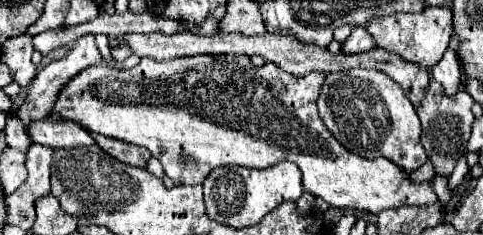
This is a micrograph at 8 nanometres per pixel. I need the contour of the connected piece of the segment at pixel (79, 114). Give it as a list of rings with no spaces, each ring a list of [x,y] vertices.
[[[195,55],[195,57],[181,57],[181,59],[163,61],[163,63],[153,61],[153,59],[147,57],[147,59],[141,59],[141,63],[137,67],[123,69],[123,71],[115,71],[115,69],[107,69],[107,67],[87,67],[87,69],[83,69],[81,73],[77,73],[59,91],[59,97],[57,97],[55,105],[51,107],[51,113],[59,115],[63,119],[71,119],[71,121],[79,123],[81,127],[85,127],[87,131],[101,133],[105,137],[113,137],[113,139],[119,139],[119,141],[125,141],[125,143],[149,149],[149,153],[161,161],[161,165],[165,169],[165,175],[171,177],[173,181],[181,181],[183,185],[199,185],[199,183],[203,183],[203,179],[209,175],[209,171],[213,167],[221,167],[221,165],[241,165],[241,167],[265,169],[265,167],[271,167],[271,165],[275,165],[279,161],[293,161],[301,169],[303,189],[309,191],[315,197],[321,197],[331,207],[339,207],[339,209],[349,207],[349,209],[369,211],[369,213],[377,215],[377,213],[381,213],[383,209],[389,209],[389,207],[395,209],[395,207],[401,207],[401,205],[429,205],[429,203],[435,203],[437,195],[435,195],[433,187],[429,185],[429,181],[425,181],[425,183],[411,183],[409,175],[403,169],[399,169],[395,163],[391,163],[389,159],[385,159],[385,157],[363,159],[363,157],[347,151],[335,137],[331,137],[331,133],[327,131],[327,127],[323,125],[323,121],[321,121],[319,113],[317,113],[317,97],[319,97],[321,87],[323,87],[323,77],[325,77],[325,73],[319,73],[319,71],[307,73],[303,77],[297,77],[297,75],[281,71],[273,63],[265,63],[261,67],[255,67],[249,57],[237,57],[237,55],[219,55],[219,57],[215,57],[215,55]]]

